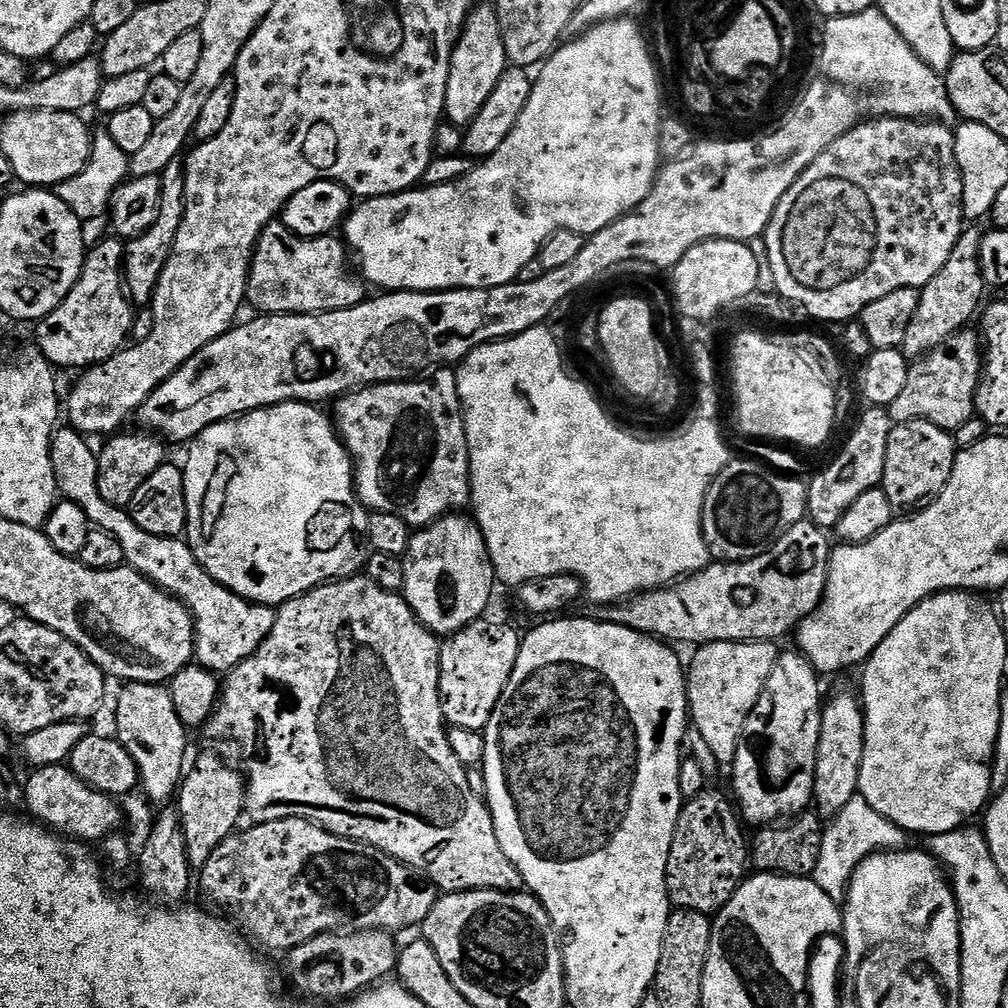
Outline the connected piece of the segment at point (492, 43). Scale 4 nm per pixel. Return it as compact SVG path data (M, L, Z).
M477 3L460 31L456 49L452 52L449 81L446 82L444 116L457 126L467 126L486 106L486 98L494 94L498 78L502 78L504 69L509 67L506 46L502 42L502 26L491 3Z

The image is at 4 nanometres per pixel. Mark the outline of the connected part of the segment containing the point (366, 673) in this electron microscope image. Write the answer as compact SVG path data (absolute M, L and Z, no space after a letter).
M364 574L348 577L347 580L334 580L327 584L320 584L312 588L304 596L287 600L285 604L276 608L274 630L262 642L262 646L250 658L242 661L237 668L227 673L222 691L215 704L215 711L206 723L206 731L212 740L237 740L244 744L252 757L248 760L246 771L247 805L246 816L249 821L265 824L282 818L302 818L314 820L321 824L328 832L342 838L357 840L363 844L374 846L386 854L390 854L401 864L407 864L423 874L431 883L435 884L441 893L450 892L479 892L491 890L493 892L515 892L521 887L520 872L506 858L502 846L498 842L496 827L492 821L492 814L488 811L487 803L481 793L472 789L468 781L469 769L464 767L450 742L448 728L440 705L440 650L441 641L435 632L417 618L412 607L399 591L384 589Z

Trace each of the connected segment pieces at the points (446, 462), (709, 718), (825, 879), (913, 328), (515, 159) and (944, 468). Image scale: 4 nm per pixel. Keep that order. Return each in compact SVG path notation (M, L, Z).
M440 370L433 376L436 376L433 380L417 378L393 384L371 384L368 388L358 388L339 397L334 404L336 434L343 440L352 458L356 495L365 508L372 512L398 514L398 518L402 518L413 530L467 509L472 498L468 435L456 373Z
M718 642L702 644L695 649L692 665L686 668L688 682L688 710L694 732L700 735L708 752L724 766L731 765L746 718L754 710L766 678L778 655L777 645L772 642Z
M858 794L850 798L850 802L846 802L846 806L842 806L840 813L831 817L830 823L825 827L818 866L812 871L811 879L822 886L822 890L826 890L832 900L843 901L847 897L852 876L863 860L873 856L875 852L903 849L907 840L910 840L909 833L902 831L894 822L882 818L882 814L878 814L878 810L874 810L874 806L870 806L870 802L866 802L866 798Z
M965 227L963 234L958 238L950 258L946 258L946 266L930 278L925 288L919 289L920 301L917 312L913 316L906 329L902 351L909 361L915 362L934 351L946 338L950 338L955 332L965 331L972 320L972 315L981 311L985 303L984 292L986 285L982 278L982 266L980 265L980 238L982 235L979 227Z
M632 18L606 20L584 36L561 43L535 73L530 98L514 130L510 130L506 142L502 142L502 146L498 146L492 156L483 157L470 170L470 174L445 184L417 186L396 196L370 196L361 199L348 213L348 219L342 225L343 239L358 265L359 275L369 285L377 284L380 287L377 289L388 292L447 292L450 288L493 288L511 284L521 279L520 271L543 250L544 243L551 236L556 236L559 232L577 232L580 238L587 238L610 226L610 222L622 218L627 212L633 212L650 194L656 174L662 167L658 162L660 122L657 119L656 82L652 72L653 51L644 49L641 44L640 36L637 36L640 28L641 25L632 21Z
M911 420L893 427L892 433L888 436L886 466L882 481L886 498L890 498L893 513L915 514L921 512L922 509L928 508L940 497L942 490L946 490L946 482L950 482L950 474L956 465L956 453L958 451L958 444L955 444L952 439L954 439L953 433L925 420Z

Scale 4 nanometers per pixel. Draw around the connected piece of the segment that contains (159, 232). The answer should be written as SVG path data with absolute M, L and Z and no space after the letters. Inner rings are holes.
M179 155L168 163L160 175L162 198L160 199L159 216L154 226L140 236L133 237L125 245L124 267L122 274L132 302L138 306L147 305L157 286L157 278L161 276L166 262L172 253L174 239L181 228L181 220L185 212L185 159Z

